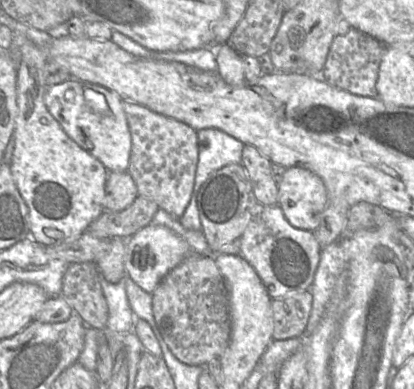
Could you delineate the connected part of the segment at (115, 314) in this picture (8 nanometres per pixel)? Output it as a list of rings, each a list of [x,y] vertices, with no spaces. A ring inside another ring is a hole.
[[[100,272],[99,279],[108,306],[106,328],[118,333],[130,331],[139,318],[130,307],[125,289],[125,277],[117,283],[111,283]]]

